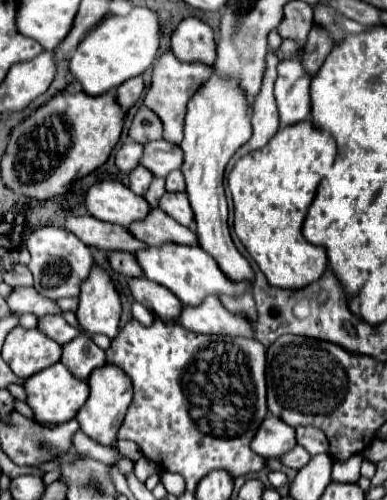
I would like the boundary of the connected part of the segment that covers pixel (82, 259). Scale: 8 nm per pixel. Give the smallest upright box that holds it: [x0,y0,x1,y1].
[26,226,94,300]

